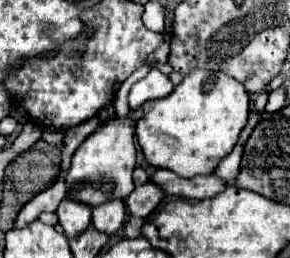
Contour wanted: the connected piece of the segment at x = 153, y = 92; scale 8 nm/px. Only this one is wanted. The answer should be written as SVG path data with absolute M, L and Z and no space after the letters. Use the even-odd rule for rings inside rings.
M152 68L148 72L146 78L138 80L128 96L130 108L138 108L148 100L156 100L156 98L164 98L174 90L174 84L170 82L170 78L166 74L162 74L158 68Z

